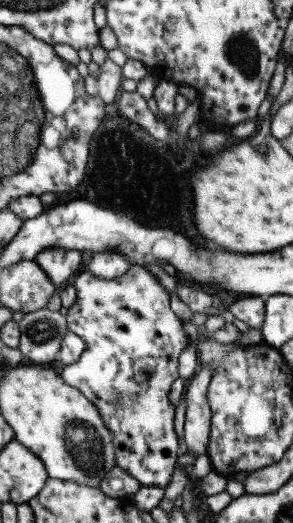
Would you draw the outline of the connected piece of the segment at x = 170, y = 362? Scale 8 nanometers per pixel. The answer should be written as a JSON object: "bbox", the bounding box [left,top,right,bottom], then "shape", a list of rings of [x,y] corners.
{"bbox":[59,265,189,488],"shape":[[[130,265],[125,274],[111,279],[93,276],[89,271],[78,272],[71,280],[71,284],[75,289],[75,300],[71,306],[66,308],[67,312],[64,317],[66,318],[68,330],[76,334],[84,342],[84,350],[75,362],[65,365],[59,376],[65,384],[76,388],[97,409],[101,422],[111,432],[116,465],[124,469],[129,476],[135,478],[141,485],[164,488],[164,485],[170,481],[176,464],[176,458],[179,454],[177,435],[173,428],[174,406],[169,402],[167,393],[171,383],[178,377],[177,365],[179,353],[189,343],[187,335],[185,335],[181,327],[182,321],[169,309],[169,293],[161,286],[158,278],[147,269],[137,265]]]}

